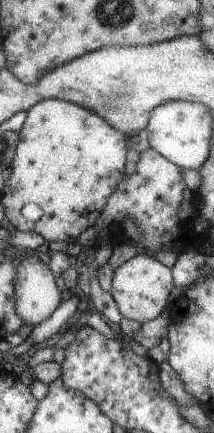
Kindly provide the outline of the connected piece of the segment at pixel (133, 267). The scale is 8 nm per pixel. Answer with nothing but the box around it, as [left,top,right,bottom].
[109,253,174,323]

